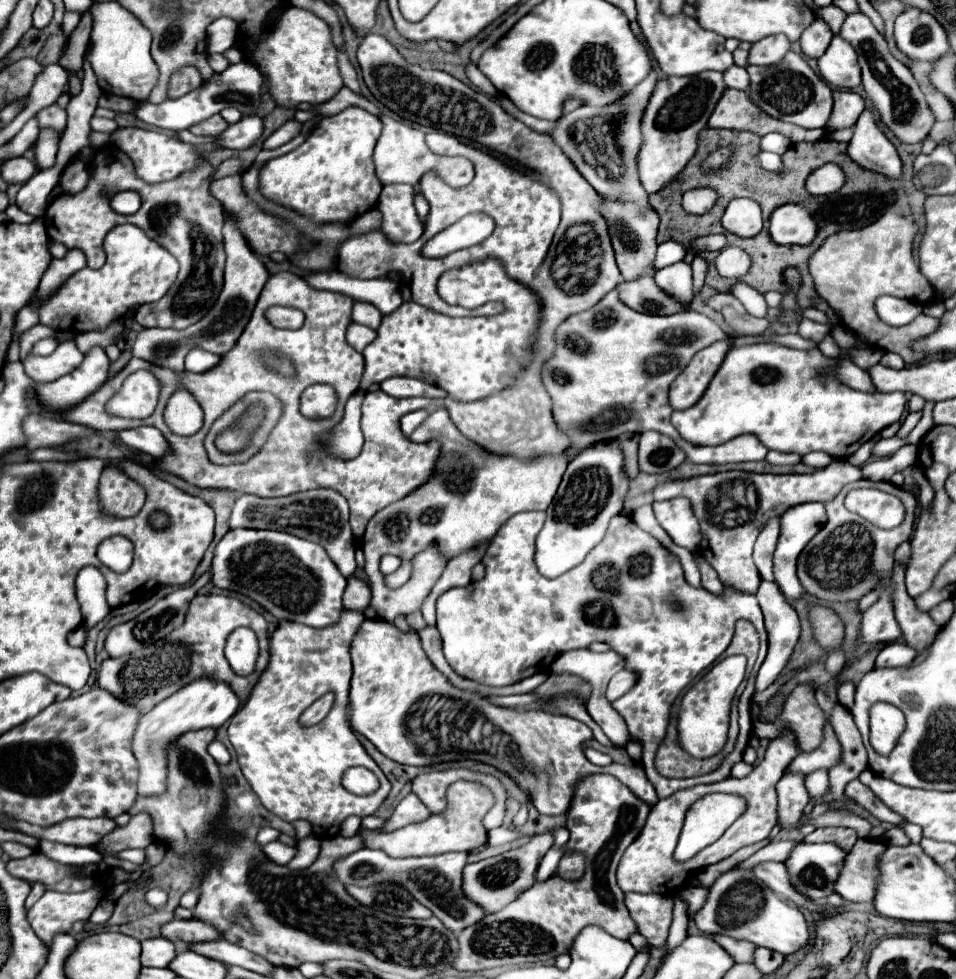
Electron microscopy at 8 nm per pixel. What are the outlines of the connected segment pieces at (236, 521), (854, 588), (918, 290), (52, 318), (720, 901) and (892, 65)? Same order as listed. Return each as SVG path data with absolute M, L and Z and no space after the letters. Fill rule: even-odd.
M308 490L284 498L258 498L258 496L240 496L230 514L230 528L268 528L294 534L298 538L320 544L330 560L338 566L344 578L354 576L354 542L352 530L348 524L348 504L344 496L334 490Z
M858 480L858 482L846 484L832 502L826 502L826 512L828 512L828 522L798 556L798 578L802 586L806 588L806 592L822 602L856 602L868 592L876 590L884 580L890 580L892 568L894 568L894 550L902 542L910 540L912 536L916 498L890 482ZM854 488L882 488L884 492L898 496L902 504L906 506L904 524L900 524L898 528L890 532L880 532L880 528L868 524L858 514L850 514L844 508L844 496Z
M886 212L880 220L876 220L876 224L870 224L868 228L830 236L810 256L810 274L814 276L816 290L834 310L842 314L842 324L852 332L866 336L870 346L900 354L906 364L920 364L928 356L924 352L912 350L912 342L935 332L940 321L922 313L906 326L886 326L874 310L874 300L882 294L914 298L920 302L932 302L936 298L932 284L926 280L926 276L922 276L912 256L916 234L916 222L896 212Z
M132 224L112 228L106 235L103 248L106 264L100 270L82 268L60 290L40 306L40 322L56 332L88 332L106 328L108 322L124 316L132 306L160 300L178 276L178 262L166 250L150 240L144 230Z
M734 866L720 874L708 890L708 898L700 912L694 916L700 932L706 936L726 934L736 940L748 940L756 946L776 950L780 954L794 954L810 940L810 930L804 914L794 904L780 898L764 882L756 880L752 868Z
M854 12L854 14L846 16L840 36L844 40L848 40L854 46L854 50L858 52L858 62L862 68L862 86L864 86L868 98L872 100L874 108L878 110L882 122L902 142L908 142L908 144L922 142L932 130L934 116L932 116L932 112L924 100L924 94L922 94L918 82L914 80L912 72L900 60L896 60L892 56L884 36L880 36L876 32L876 28L872 28L872 22L862 12Z

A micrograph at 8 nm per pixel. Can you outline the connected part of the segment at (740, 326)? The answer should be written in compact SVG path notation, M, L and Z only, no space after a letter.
M716 294L708 300L708 304L714 310L720 310L724 314L724 320L728 326L732 326L740 334L760 334L768 328L768 320L760 320L750 316L738 298L732 294Z

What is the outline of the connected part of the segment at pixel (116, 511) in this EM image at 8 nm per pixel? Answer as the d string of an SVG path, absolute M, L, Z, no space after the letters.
M118 466L104 468L98 494L104 512L120 518L134 516L136 512L140 512L146 498L144 488L136 480L128 478Z

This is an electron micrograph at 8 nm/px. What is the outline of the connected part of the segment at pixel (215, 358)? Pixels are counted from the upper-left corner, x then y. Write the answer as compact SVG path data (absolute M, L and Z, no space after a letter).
M192 348L192 350L186 354L186 370L188 370L188 372L208 372L208 370L212 370L218 362L220 362L220 356L218 356L218 354L206 352L206 350L202 350L202 348Z

